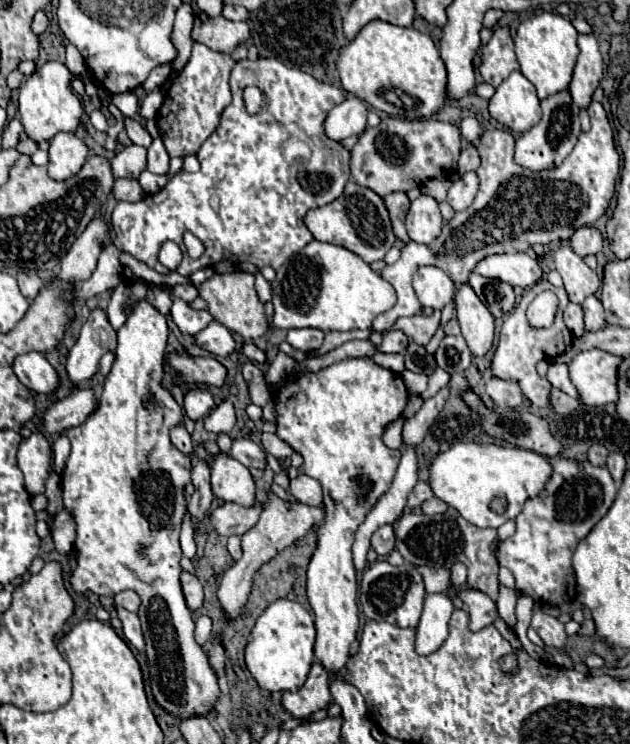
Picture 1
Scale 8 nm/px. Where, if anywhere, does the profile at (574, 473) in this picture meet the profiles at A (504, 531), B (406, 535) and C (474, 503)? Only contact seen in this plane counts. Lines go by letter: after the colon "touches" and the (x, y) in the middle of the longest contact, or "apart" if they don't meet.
A: touches (508, 537)
B: touches (497, 560)
C: touches (538, 493)

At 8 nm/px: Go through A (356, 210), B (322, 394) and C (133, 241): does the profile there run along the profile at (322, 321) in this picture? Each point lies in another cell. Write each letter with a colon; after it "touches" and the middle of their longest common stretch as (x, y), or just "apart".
A: touches (344, 248)
B: apart
C: touches (294, 253)

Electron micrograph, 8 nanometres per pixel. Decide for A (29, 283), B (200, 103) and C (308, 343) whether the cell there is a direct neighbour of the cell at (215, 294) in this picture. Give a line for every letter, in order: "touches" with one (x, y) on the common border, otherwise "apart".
A: apart
B: apart
C: apart

